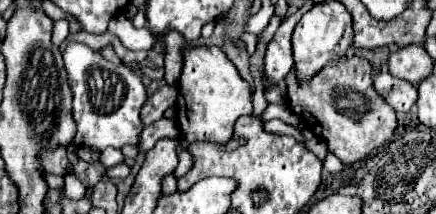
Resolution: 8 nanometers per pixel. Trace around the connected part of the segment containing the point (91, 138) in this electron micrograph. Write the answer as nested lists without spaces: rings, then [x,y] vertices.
[[[68,44],[62,56],[68,70],[70,88],[74,92],[74,120],[78,124],[74,142],[78,146],[88,146],[98,152],[108,146],[118,150],[126,144],[136,146],[140,142],[140,132],[144,130],[140,110],[148,100],[140,76],[126,64],[114,64],[104,60],[98,52],[84,44]]]

